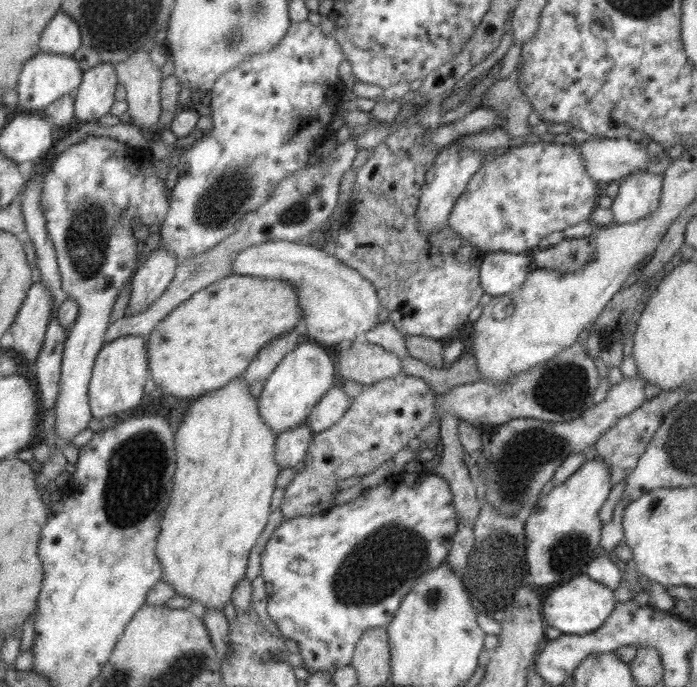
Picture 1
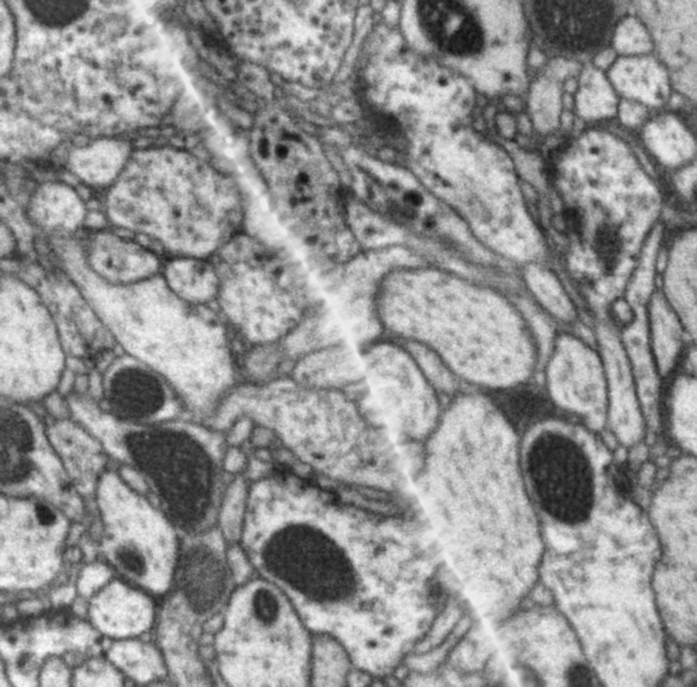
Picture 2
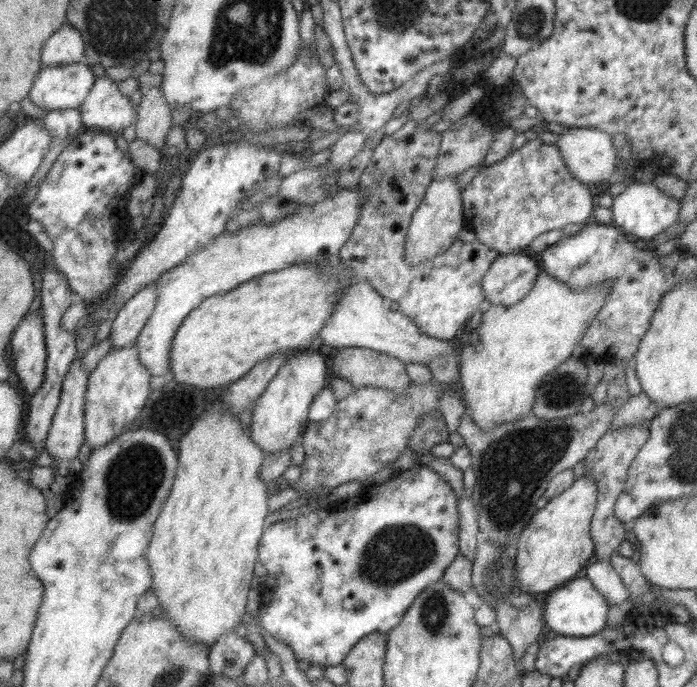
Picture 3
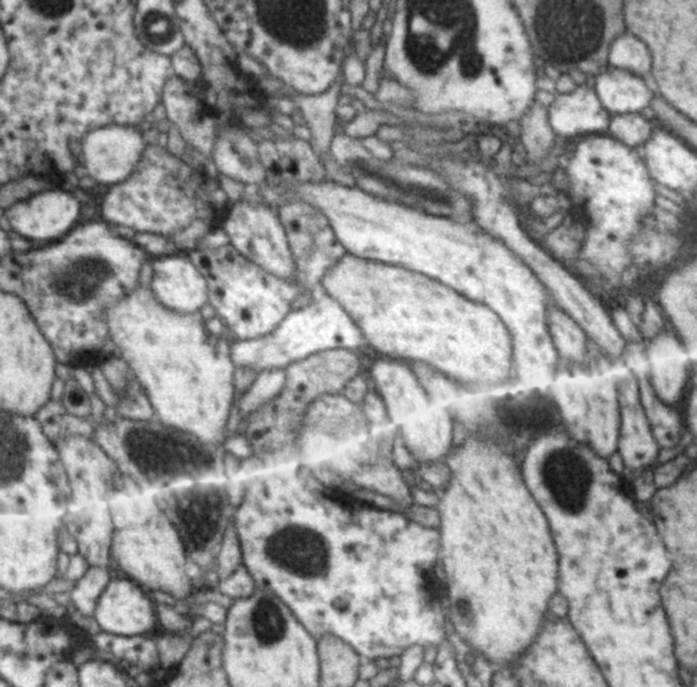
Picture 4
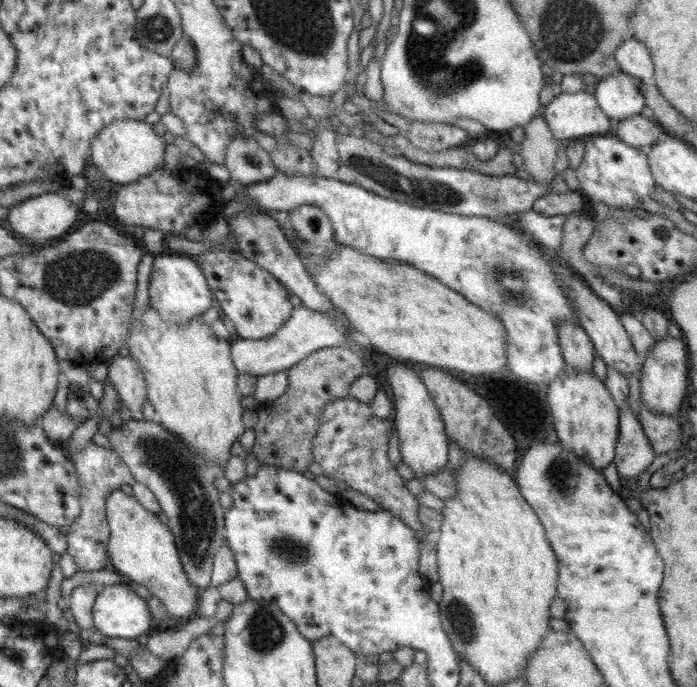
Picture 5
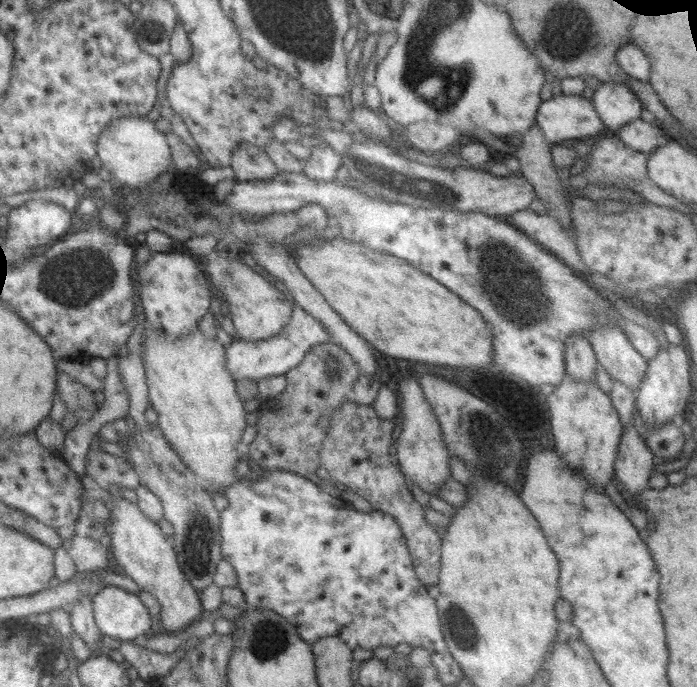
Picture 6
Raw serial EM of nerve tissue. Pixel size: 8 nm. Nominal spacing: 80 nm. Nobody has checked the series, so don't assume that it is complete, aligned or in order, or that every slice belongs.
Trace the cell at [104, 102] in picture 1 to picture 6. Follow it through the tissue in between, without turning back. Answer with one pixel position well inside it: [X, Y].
[564, 117]

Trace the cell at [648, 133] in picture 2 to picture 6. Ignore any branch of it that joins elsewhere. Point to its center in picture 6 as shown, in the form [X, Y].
[679, 173]

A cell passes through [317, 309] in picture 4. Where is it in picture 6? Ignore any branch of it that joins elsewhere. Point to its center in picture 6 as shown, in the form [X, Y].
[244, 360]

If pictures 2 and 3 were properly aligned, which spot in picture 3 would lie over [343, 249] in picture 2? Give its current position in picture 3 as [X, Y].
[351, 253]

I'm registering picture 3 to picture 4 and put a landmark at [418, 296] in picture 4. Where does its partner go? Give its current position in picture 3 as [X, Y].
[274, 295]

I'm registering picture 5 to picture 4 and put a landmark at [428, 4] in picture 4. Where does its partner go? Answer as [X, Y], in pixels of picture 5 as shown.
[432, 3]

